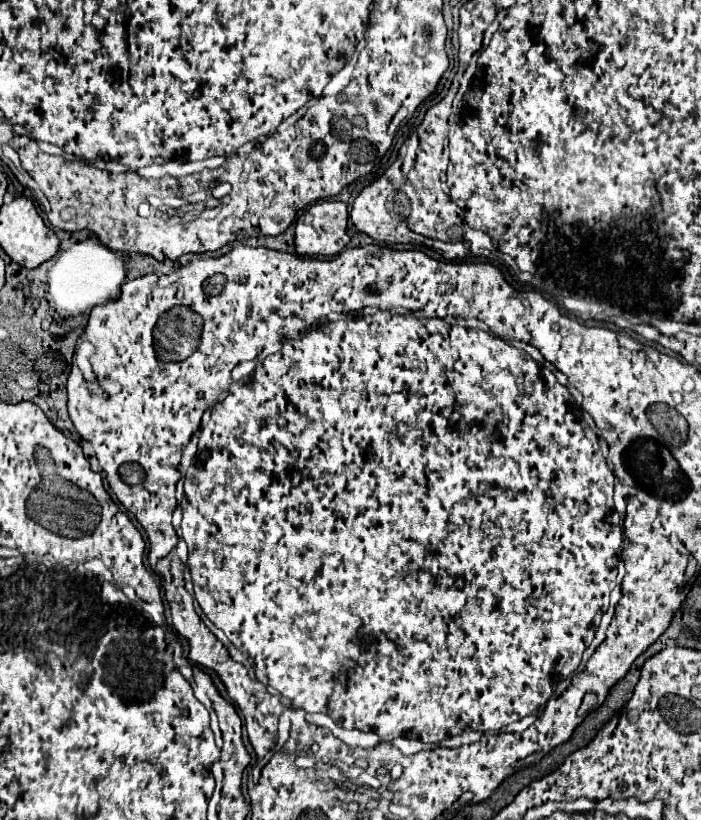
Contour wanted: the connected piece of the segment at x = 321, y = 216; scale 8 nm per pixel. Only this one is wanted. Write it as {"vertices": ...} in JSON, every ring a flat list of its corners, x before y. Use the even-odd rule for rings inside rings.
{"vertices":[[316,202,296,220,294,246,298,256,334,256,348,242,348,210,344,202]]}

